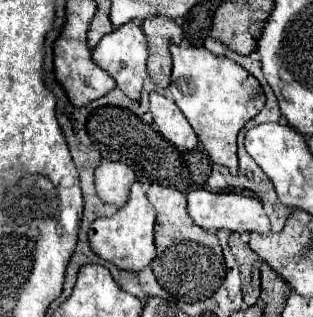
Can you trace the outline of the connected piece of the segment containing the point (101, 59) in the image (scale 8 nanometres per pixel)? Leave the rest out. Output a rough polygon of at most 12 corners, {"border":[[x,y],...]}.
{"border":[[134,21],[104,35],[92,61],[138,101],[148,47]]}

